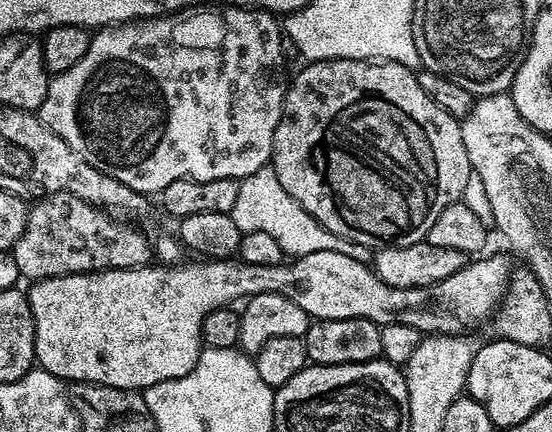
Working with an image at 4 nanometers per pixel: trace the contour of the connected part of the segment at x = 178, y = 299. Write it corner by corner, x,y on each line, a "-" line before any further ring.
313,251
311,255
294,257
282,264
272,265
271,267
249,265
240,259
226,259
224,261
197,259
194,260
194,265
185,265
186,263
150,263
148,265
141,265
137,269
104,269
98,273
76,273
75,275
48,277
42,281
32,282
27,289
29,302
31,303
31,315
35,319
35,331
37,332
37,338
35,339
35,361
40,368
46,369
51,375
55,375
58,379
66,383
106,385
107,387
136,389
138,391
147,390
155,383
179,379
192,371
203,348
201,324
207,314
216,309
223,309
237,303
233,301
239,300
238,302
240,302
242,299
248,299
260,293
278,293
287,299
291,299
291,303
299,303
299,307
303,307
303,311
313,321
359,319
362,317
363,319
371,319
371,323
379,326
390,325
391,323
403,323
403,327
415,327
415,331
419,331
422,335
465,335
473,331
476,325
483,324
485,320
486,324
494,316
495,310
505,296
505,290
511,276
509,261
501,253
491,254
486,261
477,260
481,259
470,260
459,271
455,271
455,275
447,275
447,279
443,279
439,283
428,285
427,287
391,287
391,283
383,283
383,279
379,279
376,269
370,267
365,261
351,259
351,255
343,255
337,251

